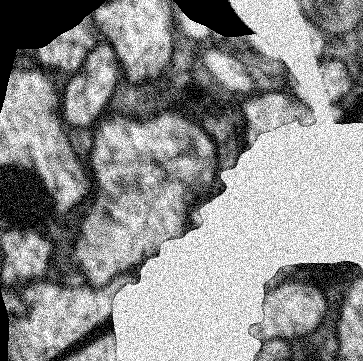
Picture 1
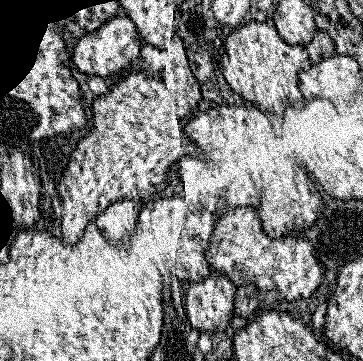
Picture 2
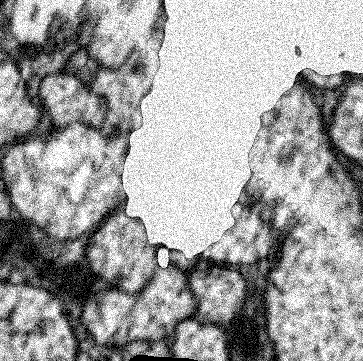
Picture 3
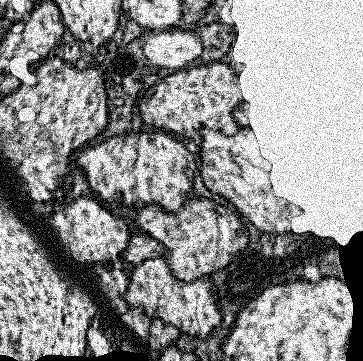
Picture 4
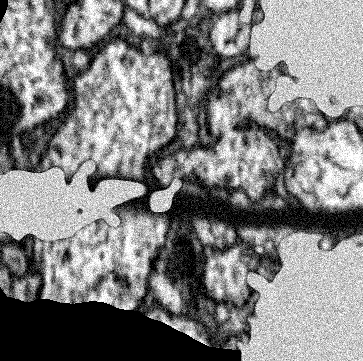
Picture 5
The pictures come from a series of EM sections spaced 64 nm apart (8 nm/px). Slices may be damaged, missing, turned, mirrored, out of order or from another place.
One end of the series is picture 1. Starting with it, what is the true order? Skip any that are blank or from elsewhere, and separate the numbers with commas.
1, 3, 4, 5, 2

